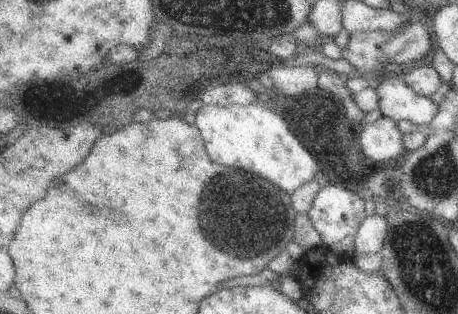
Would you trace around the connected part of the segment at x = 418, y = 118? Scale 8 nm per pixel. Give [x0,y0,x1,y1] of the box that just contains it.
[377,77,439,128]

